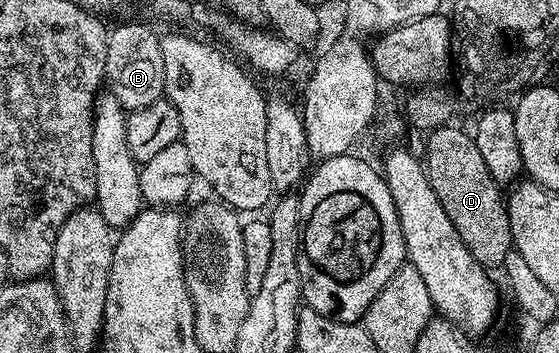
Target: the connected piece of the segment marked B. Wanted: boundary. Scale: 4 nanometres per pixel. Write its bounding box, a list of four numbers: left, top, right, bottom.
[104,21,164,111]

